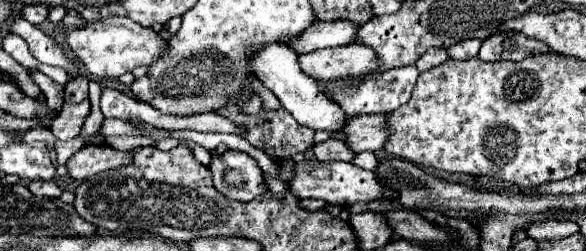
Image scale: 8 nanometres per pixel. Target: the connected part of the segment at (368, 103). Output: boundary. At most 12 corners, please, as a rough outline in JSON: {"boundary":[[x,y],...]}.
{"boundary":[[416,65],[328,85],[348,117],[390,113],[410,99]]}

